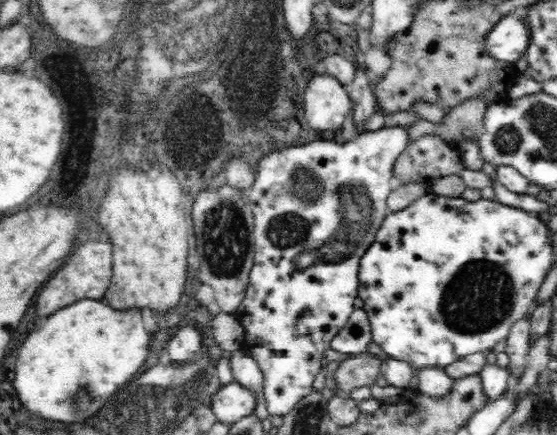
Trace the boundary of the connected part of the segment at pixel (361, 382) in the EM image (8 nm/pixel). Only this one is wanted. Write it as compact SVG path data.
M370 352L345 359L332 376L339 393L346 395L351 389L373 385L377 381L377 375L381 374L381 365L383 361Z

